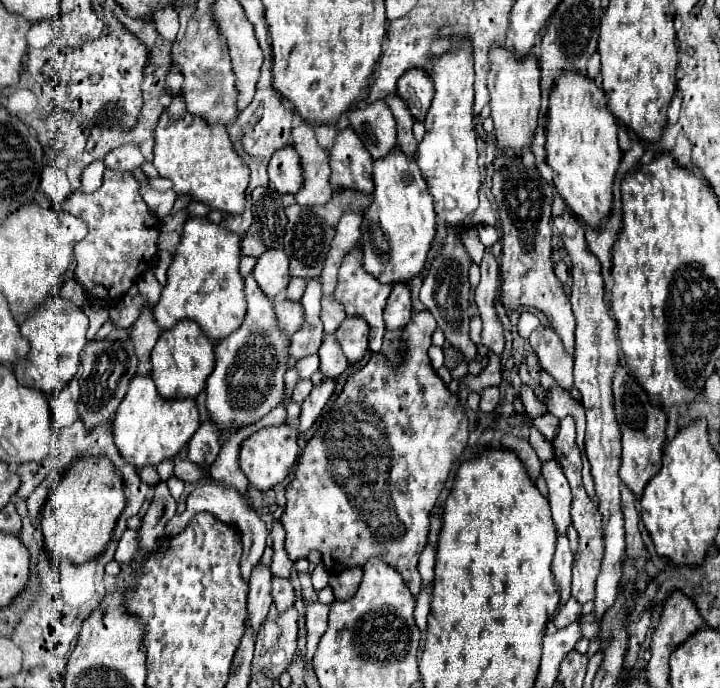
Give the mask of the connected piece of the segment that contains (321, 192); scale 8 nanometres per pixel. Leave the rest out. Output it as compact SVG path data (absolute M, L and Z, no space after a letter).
M296 117L292 137L304 165L304 187L296 193L296 203L300 203L302 207L318 207L328 203L332 197L332 189L328 183L328 155L316 143L314 127Z

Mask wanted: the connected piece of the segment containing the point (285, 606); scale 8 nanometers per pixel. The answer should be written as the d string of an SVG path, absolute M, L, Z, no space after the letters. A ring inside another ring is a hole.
M272 577L272 599L276 609L280 609L280 613L286 613L290 607L294 607L296 595L294 595L294 587L290 579Z

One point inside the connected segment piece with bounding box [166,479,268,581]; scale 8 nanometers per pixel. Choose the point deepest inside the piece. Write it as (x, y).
(213, 497)

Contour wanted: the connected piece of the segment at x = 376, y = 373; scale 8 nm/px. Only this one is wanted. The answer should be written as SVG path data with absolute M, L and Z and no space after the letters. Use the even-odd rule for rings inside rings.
M414 313L402 335L408 345L404 365L398 371L392 371L382 355L372 353L370 361L348 377L334 405L320 419L314 437L300 455L294 479L286 487L286 509L280 517L280 523L286 529L286 551L292 561L306 559L310 551L320 551L328 573L336 575L348 567L364 567L376 557L396 569L410 587L410 593L418 597L418 559L426 547L430 511L454 459L460 457L468 441L466 413L460 407L457 395L451 393L436 375L426 355L432 345L430 337L434 329L436 319L432 313Z

